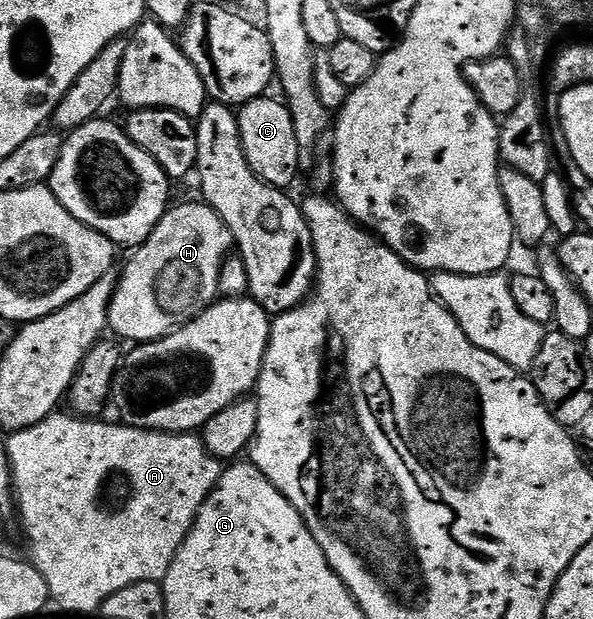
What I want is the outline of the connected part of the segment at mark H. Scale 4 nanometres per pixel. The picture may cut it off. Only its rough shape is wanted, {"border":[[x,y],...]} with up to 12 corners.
{"border":[[204,201],[135,248],[107,326],[158,343],[219,298],[234,238]]}

